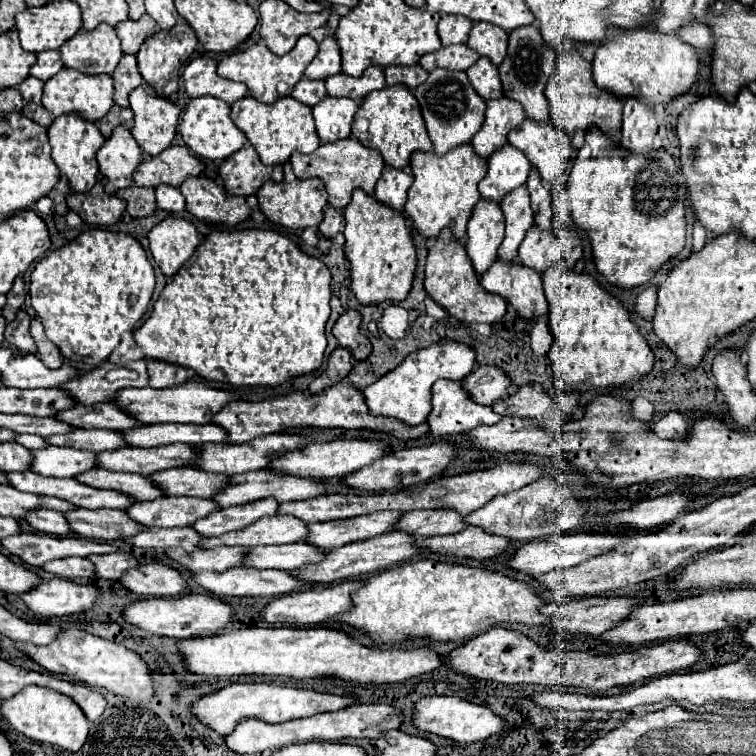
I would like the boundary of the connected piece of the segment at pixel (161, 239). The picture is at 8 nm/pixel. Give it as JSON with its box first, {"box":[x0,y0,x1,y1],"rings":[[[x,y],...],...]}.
{"box":[148,216,200,276],"rings":[[[168,216],[158,222],[150,230],[148,240],[150,252],[166,276],[178,272],[178,268],[190,260],[192,252],[200,244],[196,226],[190,220],[178,216]]]}

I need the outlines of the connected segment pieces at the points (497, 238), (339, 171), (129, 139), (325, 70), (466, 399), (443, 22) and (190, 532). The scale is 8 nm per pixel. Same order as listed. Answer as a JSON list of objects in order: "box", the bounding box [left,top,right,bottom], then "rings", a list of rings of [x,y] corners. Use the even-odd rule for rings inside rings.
[{"box":[466,198,504,274],"rings":[[[480,198],[480,202],[472,210],[472,218],[468,222],[468,238],[466,238],[466,250],[468,250],[468,256],[470,256],[476,272],[480,272],[480,274],[486,272],[486,266],[490,266],[496,260],[496,252],[498,252],[502,240],[504,240],[504,214],[502,214],[498,202]]]},{"box":[290,138,384,210],"rings":[[[344,138],[344,140],[320,144],[312,154],[292,152],[290,164],[294,168],[296,178],[300,178],[300,180],[314,178],[314,176],[322,178],[326,192],[328,192],[328,204],[334,208],[340,208],[340,210],[350,202],[354,188],[362,188],[366,194],[374,194],[374,186],[384,168],[384,160],[382,160],[380,152],[364,146],[356,138]]]},{"box":[96,124,144,194],"rings":[[[120,124],[114,128],[112,136],[102,144],[96,158],[100,172],[108,180],[106,192],[114,194],[116,190],[134,184],[132,172],[144,160],[144,154],[140,152],[140,146],[126,128],[126,124]]]},{"box":[304,36,340,80],"rings":[[[326,36],[320,42],[316,58],[308,64],[304,76],[310,80],[326,80],[332,74],[340,72],[340,48],[332,36]]]},{"box":[428,380,502,436],"rings":[[[438,380],[432,386],[432,412],[428,416],[434,436],[462,434],[482,424],[496,424],[502,416],[472,400],[460,380]]]},{"box":[438,14,472,46],"rings":[[[444,14],[438,22],[438,36],[442,40],[442,46],[446,44],[464,44],[468,40],[472,22],[466,20],[466,16],[450,16]]]},{"box":[126,528,206,552],"rings":[[[146,528],[144,532],[128,538],[126,542],[138,548],[184,548],[186,552],[202,548],[206,536],[198,534],[194,528]]]}]

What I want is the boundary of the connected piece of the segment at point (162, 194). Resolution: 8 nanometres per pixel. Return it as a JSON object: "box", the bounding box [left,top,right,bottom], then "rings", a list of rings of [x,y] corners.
{"box":[156,184,186,214],"rings":[[[168,184],[156,186],[156,204],[158,204],[158,208],[168,210],[168,212],[172,212],[172,214],[182,212],[182,210],[186,208],[184,196],[182,196],[180,188],[168,186]]]}

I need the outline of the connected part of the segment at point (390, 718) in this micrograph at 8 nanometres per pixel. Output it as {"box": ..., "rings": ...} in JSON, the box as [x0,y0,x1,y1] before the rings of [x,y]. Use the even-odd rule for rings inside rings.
{"box":[226,704,404,754],"rings":[[[354,704],[350,708],[338,710],[338,712],[326,712],[318,716],[308,716],[308,718],[298,718],[290,720],[286,724],[266,724],[262,720],[244,720],[238,724],[238,728],[226,736],[226,746],[234,752],[240,754],[252,754],[252,752],[264,752],[264,750],[278,750],[288,744],[298,744],[298,742],[310,742],[310,740],[326,740],[326,742],[338,742],[344,738],[370,738],[378,740],[382,738],[388,730],[400,728],[404,722],[402,710],[388,706],[388,704]]]}

